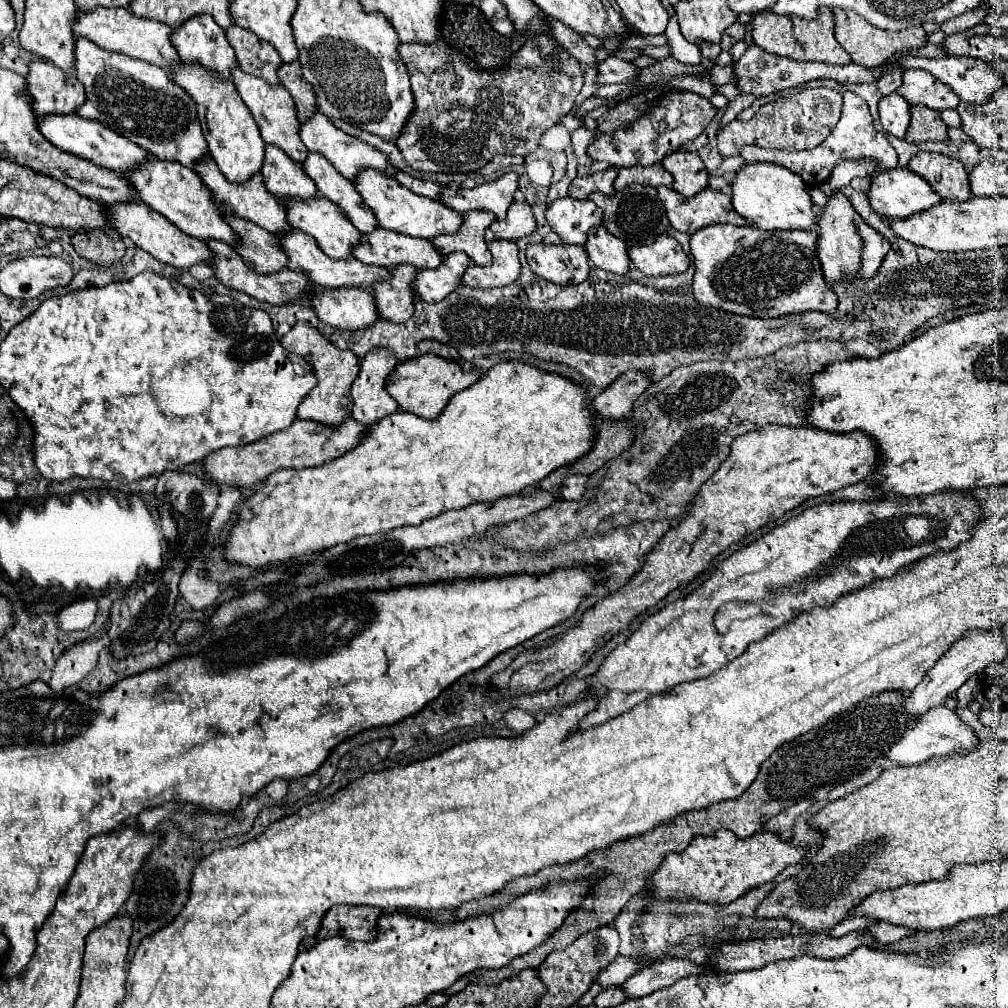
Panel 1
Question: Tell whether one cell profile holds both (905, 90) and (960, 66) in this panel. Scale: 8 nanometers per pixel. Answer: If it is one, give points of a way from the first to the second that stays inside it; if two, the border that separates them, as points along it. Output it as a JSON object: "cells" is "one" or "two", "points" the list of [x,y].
{"cells":"two","points":[[905,69],[923,69],[928,71],[928,73],[932,73],[937,80],[948,85],[961,100]]}

